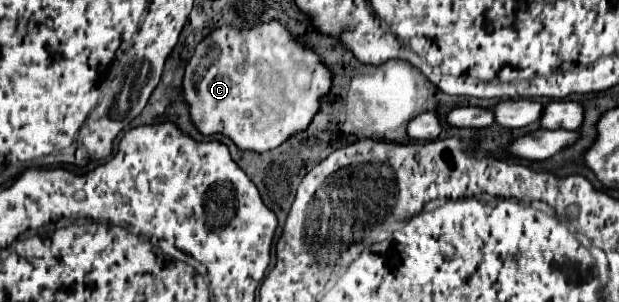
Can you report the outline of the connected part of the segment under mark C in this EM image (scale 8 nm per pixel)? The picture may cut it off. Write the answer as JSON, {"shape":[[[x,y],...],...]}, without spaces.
{"shape":[[[279,22],[249,30],[221,26],[203,40],[183,78],[191,120],[201,134],[225,134],[237,148],[265,152],[309,126],[319,98],[331,88],[331,72],[319,56],[303,48]]]}

